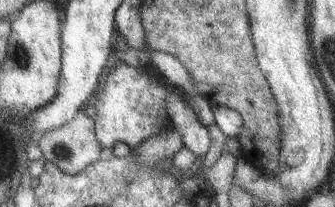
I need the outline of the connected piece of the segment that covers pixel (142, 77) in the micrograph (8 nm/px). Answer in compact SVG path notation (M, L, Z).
M116 62L114 72L104 74L94 94L97 102L93 119L98 143L103 148L112 148L117 142L124 142L128 147L136 148L148 137L166 131L171 124L166 110L166 95L172 91L168 80L151 65L140 70L127 63Z

